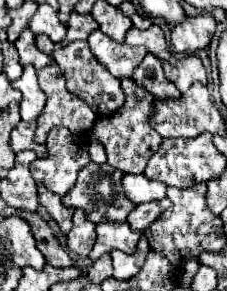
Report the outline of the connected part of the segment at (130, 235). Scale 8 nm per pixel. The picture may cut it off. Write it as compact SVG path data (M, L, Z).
M98 223L96 225L96 243L90 251L90 259L96 261L100 255L104 253L112 253L112 251L122 251L122 253L134 253L136 251L136 243L140 239L140 231L132 231L128 227L128 223Z

